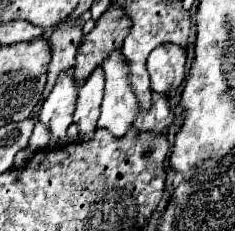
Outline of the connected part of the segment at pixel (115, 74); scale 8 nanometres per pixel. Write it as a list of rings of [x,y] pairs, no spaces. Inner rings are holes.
[[[115,50],[115,54],[111,54],[111,58],[103,64],[103,72],[107,84],[99,128],[105,128],[113,136],[121,138],[133,126],[139,106],[135,102],[135,94],[131,94],[131,86],[127,86],[127,66],[123,66],[119,50]]]

